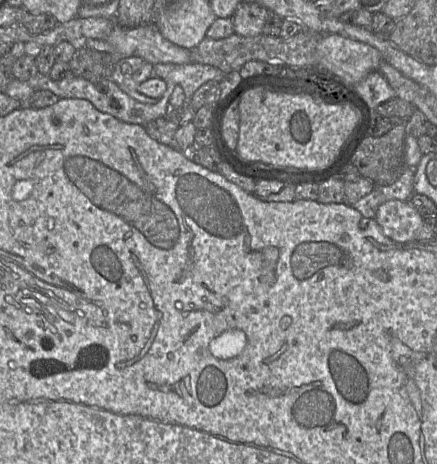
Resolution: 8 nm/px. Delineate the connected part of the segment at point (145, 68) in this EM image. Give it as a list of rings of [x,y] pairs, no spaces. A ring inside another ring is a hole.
[[[140,57],[121,58],[117,61],[111,80],[131,98],[141,103],[155,104],[159,99],[139,92],[142,82],[153,76],[153,65]]]

